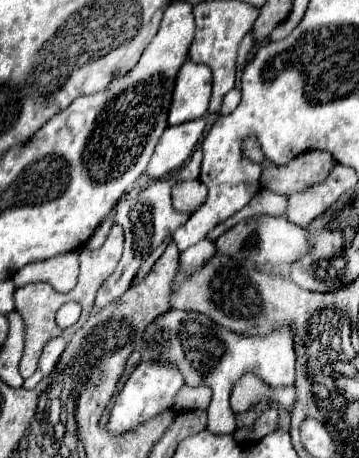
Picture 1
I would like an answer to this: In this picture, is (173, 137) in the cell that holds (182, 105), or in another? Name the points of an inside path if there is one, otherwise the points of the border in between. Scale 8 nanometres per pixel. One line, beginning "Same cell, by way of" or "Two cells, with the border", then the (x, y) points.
Two cells, with the border (169, 125), (177, 126), (178, 124), (184, 124), (184, 122), (191, 122), (206, 116)

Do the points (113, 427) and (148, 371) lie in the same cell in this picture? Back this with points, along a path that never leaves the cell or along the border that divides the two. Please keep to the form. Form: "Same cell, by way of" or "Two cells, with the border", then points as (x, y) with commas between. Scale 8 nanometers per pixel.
Same cell, by way of (152, 379)

